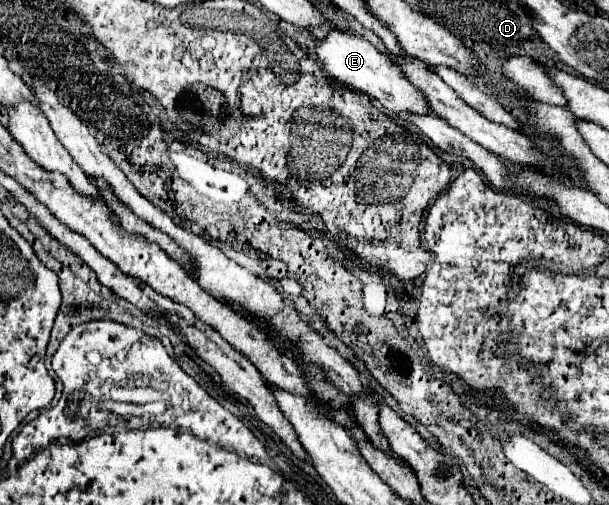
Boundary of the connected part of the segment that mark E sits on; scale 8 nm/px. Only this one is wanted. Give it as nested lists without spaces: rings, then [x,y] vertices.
[[[333,31],[325,43],[317,43],[317,59],[323,63],[329,75],[333,75],[337,81],[345,83],[349,89],[357,89],[367,93],[369,97],[375,97],[389,113],[411,113],[411,115],[429,115],[431,107],[425,99],[425,93],[421,89],[413,87],[413,83],[403,75],[401,67],[391,61],[385,53],[377,51],[371,43],[367,43],[361,37],[347,35],[343,31]]]

